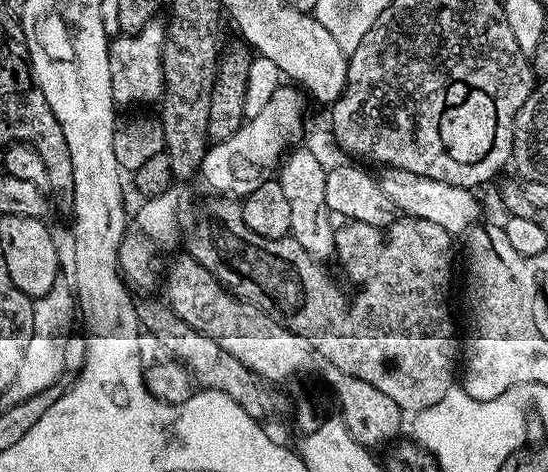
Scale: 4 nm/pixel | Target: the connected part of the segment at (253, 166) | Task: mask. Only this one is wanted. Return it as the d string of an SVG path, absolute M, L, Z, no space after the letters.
M282 84L266 102L261 113L249 117L240 125L238 133L224 142L212 144L199 168L205 184L220 196L243 198L265 183L281 163L283 156L302 136L302 124L308 98L295 85Z

